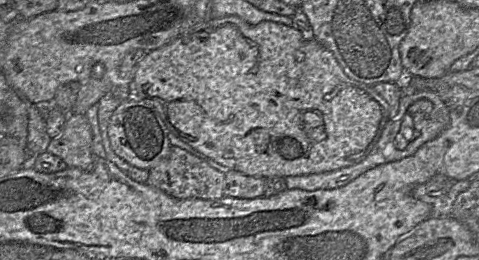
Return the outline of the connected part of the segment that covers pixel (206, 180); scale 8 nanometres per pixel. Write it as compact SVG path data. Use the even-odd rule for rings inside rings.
M172 145L169 155L149 170L146 183L177 199L216 200L224 197L224 181L224 173L186 150Z

